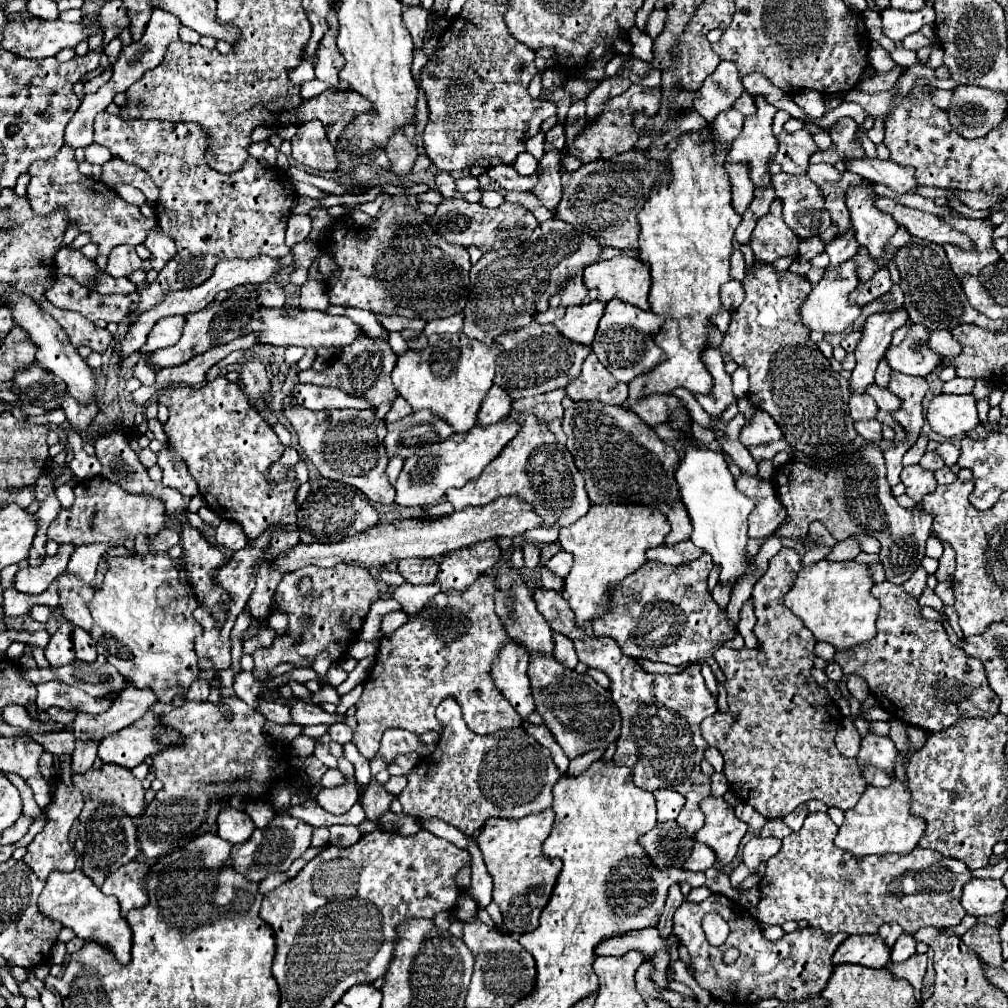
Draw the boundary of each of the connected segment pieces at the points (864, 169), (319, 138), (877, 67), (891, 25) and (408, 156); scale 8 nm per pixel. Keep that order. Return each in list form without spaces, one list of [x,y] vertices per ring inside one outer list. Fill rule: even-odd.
[[[854,159],[846,161],[848,171],[862,175],[870,183],[882,183],[892,189],[896,195],[912,193],[918,183],[914,179],[914,169],[898,165],[894,161],[880,161],[880,159]]]
[[[308,121],[298,127],[298,133],[290,139],[292,143],[292,157],[316,171],[332,171],[338,167],[334,157],[334,147],[326,139],[324,125],[320,121]]]
[[[874,45],[874,47],[870,49],[870,67],[872,67],[876,73],[884,75],[884,73],[888,73],[890,69],[894,69],[894,67],[898,67],[898,65],[892,61],[892,57],[890,57],[890,53],[888,53],[886,49],[882,49],[880,45]]]
[[[924,7],[920,11],[898,11],[898,9],[884,9],[882,11],[882,31],[892,41],[902,41],[906,35],[922,29],[922,25],[934,23],[934,9]]]
[[[398,133],[388,141],[386,153],[388,153],[390,163],[392,163],[390,169],[398,175],[408,175],[412,171],[416,157],[418,157],[418,151],[408,143],[404,133]]]

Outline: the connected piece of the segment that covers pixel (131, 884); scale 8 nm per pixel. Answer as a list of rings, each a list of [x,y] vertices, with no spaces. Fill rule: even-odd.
[[[130,861],[126,867],[120,867],[110,877],[106,877],[102,891],[106,895],[114,895],[120,901],[120,915],[124,917],[130,909],[146,907],[148,903],[148,873],[150,867],[146,867],[142,861]]]

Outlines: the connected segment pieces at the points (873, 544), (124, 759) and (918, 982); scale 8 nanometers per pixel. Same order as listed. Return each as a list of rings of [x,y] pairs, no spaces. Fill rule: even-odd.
[[[864,533],[855,535],[855,538],[859,541],[863,552],[869,554],[878,554],[881,549],[881,544],[878,540],[870,537]]]
[[[146,713],[138,723],[108,735],[98,745],[98,759],[102,763],[114,763],[122,767],[136,767],[158,751],[158,745],[164,743],[182,743],[182,737],[176,731],[164,729],[158,725],[156,715]]]
[[[912,955],[910,959],[906,959],[904,963],[900,965],[890,965],[888,967],[896,977],[900,979],[906,979],[910,981],[910,985],[914,987],[914,991],[920,995],[920,989],[922,989],[922,979],[924,979],[924,973],[926,973],[926,955]]]

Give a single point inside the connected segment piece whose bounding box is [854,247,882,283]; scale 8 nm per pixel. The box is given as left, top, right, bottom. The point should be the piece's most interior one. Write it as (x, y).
(866, 267)

